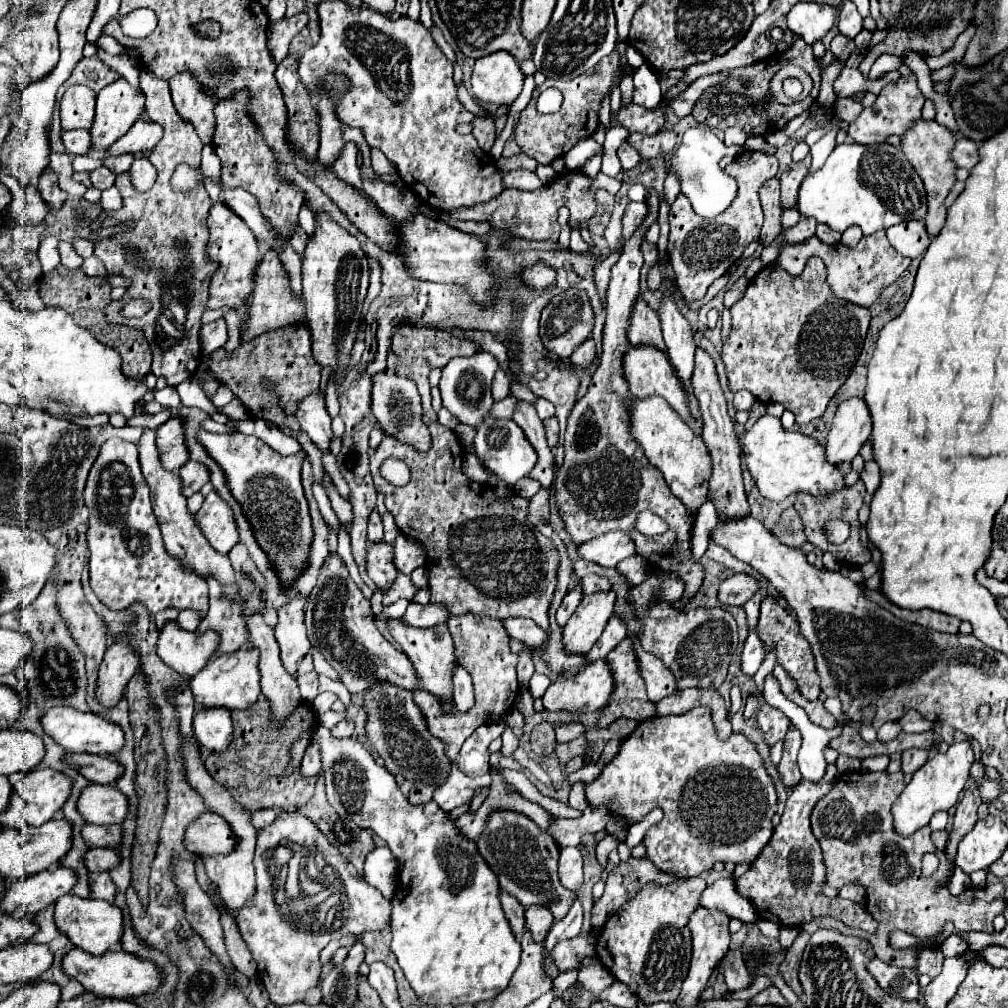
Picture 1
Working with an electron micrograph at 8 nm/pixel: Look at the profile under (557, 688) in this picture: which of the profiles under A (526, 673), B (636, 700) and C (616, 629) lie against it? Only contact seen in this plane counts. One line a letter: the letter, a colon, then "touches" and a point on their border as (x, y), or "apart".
A: apart
B: touches (612, 679)
C: touches (594, 662)

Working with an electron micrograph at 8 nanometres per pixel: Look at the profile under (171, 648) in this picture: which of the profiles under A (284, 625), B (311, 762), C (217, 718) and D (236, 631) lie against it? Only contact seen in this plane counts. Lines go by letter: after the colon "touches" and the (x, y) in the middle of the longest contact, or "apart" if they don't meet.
A: apart
B: apart
C: apart
D: touches (217, 638)

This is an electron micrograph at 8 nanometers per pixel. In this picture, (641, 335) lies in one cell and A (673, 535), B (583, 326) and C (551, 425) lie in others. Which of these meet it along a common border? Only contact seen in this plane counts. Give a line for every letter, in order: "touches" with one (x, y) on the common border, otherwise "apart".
A: touches (628, 321)
B: apart
C: apart

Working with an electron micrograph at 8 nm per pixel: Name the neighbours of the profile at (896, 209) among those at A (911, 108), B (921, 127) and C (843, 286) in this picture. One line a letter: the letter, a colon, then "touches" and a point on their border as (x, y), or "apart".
A: touches (866, 144)
B: touches (920, 179)
C: touches (874, 232)

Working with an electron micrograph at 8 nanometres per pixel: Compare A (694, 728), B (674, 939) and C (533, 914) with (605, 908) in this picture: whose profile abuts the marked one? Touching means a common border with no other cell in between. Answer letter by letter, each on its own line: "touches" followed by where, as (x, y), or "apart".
A: touches (662, 869)
B: touches (634, 897)
C: apart

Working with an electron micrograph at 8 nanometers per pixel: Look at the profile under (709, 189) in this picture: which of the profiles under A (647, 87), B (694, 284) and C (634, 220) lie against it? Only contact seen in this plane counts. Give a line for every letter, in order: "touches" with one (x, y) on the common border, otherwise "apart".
A: apart
B: touches (719, 213)
C: apart

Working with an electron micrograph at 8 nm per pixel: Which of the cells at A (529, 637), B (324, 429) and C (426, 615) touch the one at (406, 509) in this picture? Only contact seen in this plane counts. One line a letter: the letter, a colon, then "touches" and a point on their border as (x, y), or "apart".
A: touches (526, 617)
B: apart
C: touches (443, 606)

